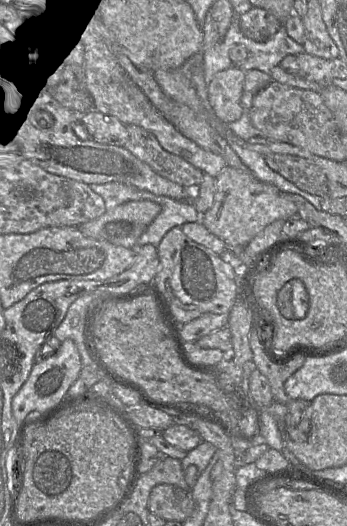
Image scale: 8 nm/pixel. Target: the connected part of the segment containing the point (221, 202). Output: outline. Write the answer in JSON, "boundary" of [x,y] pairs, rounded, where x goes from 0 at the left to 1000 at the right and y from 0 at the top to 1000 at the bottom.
{"boundary":[[[651,316],[620,337],[622,367],[605,397],[579,409],[579,424],[660,470],[706,468],[769,428],[795,418],[830,418],[856,409],[856,394],[836,369],[755,346],[720,325]]]}

